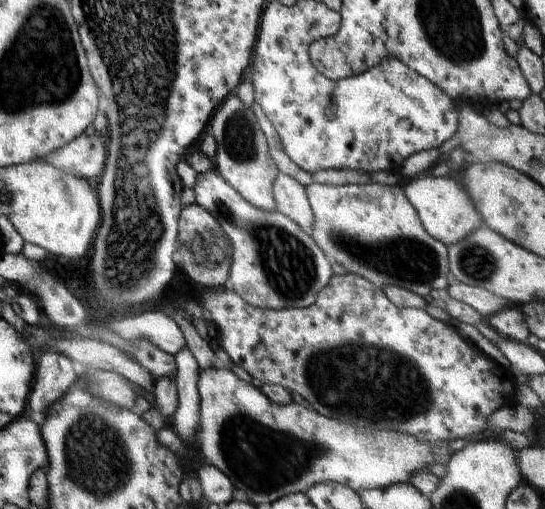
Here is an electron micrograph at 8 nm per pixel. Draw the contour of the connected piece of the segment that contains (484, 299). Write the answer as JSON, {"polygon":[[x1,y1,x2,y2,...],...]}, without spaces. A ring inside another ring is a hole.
{"polygon":[[459,282,449,285,447,290,450,297,465,301,469,306,477,309,483,315,484,319,489,315,494,315,494,313,502,308,511,306,510,302,478,286,469,286]]}

